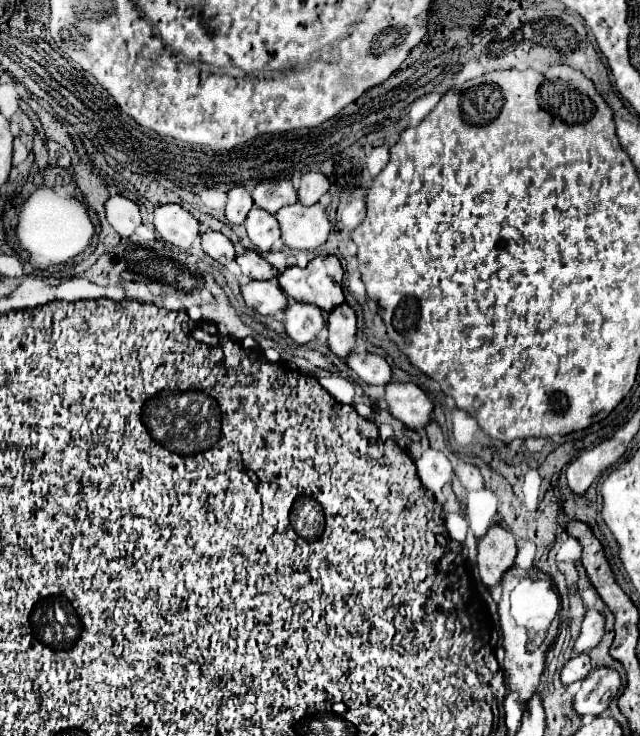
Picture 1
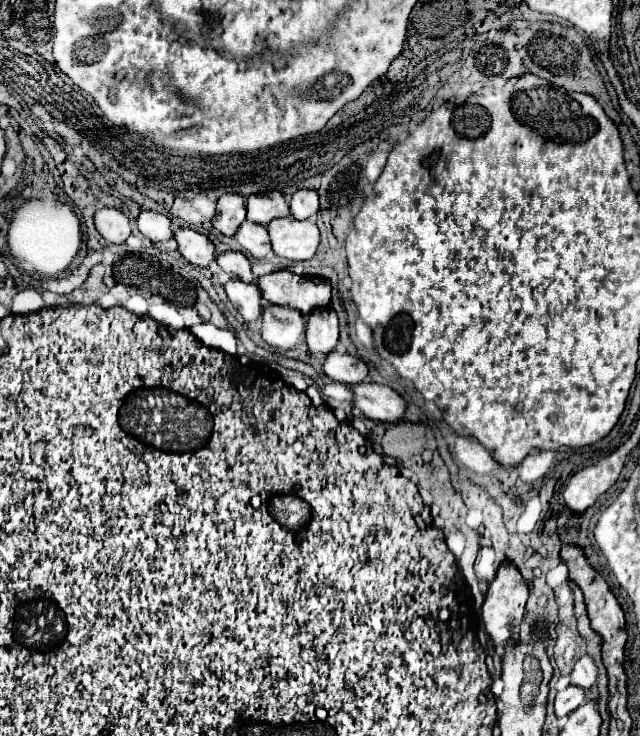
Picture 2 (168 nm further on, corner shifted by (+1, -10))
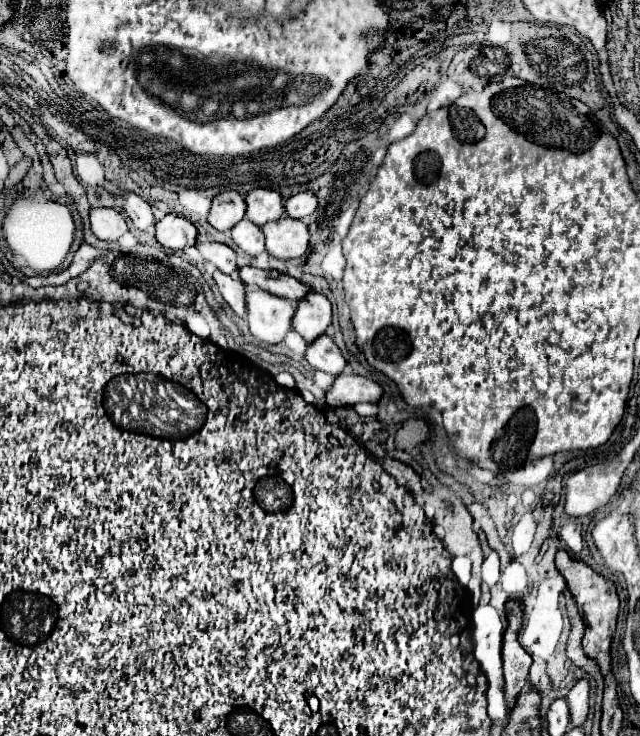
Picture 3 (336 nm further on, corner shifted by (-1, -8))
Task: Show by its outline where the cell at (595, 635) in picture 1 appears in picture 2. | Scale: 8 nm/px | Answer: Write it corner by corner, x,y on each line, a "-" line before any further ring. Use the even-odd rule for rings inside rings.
582,653
572,669
572,685
580,685
584,689
588,689
592,683
596,681
596,665
594,659
588,653

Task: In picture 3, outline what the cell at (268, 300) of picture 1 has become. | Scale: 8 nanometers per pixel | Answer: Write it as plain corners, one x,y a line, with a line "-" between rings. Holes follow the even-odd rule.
214,271
212,273
214,283
218,285
220,295
224,297
224,301
230,305
230,309
238,315
244,317
246,315
246,303
244,303
244,283
238,277
226,275
222,271

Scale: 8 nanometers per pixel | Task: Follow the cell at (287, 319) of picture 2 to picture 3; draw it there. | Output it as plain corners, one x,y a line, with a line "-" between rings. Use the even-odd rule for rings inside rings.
246,287
246,321
250,333
262,341
276,345
292,327
294,307
288,299
276,297
264,289

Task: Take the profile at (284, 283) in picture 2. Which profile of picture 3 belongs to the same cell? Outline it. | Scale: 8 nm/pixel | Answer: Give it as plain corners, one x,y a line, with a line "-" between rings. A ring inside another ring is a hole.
240,267
238,273
240,273
240,279
244,285
256,285
278,297
288,297
288,299
298,301
310,291
306,285
296,281
294,277
284,275
280,271
272,271
272,269
262,271
256,267

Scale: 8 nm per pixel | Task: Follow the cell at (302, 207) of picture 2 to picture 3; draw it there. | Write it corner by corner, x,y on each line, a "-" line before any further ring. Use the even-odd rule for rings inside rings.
310,191
292,195
284,205
284,213
290,215
292,219
304,219
310,213
314,213
314,209
316,209
316,197

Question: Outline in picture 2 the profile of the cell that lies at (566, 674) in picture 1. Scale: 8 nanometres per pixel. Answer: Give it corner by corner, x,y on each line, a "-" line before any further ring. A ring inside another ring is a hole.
568,685
564,691
558,691
556,703
554,703
554,711
556,711
558,717
566,717
578,705
582,705
584,699
586,699
586,691
580,691
580,687

